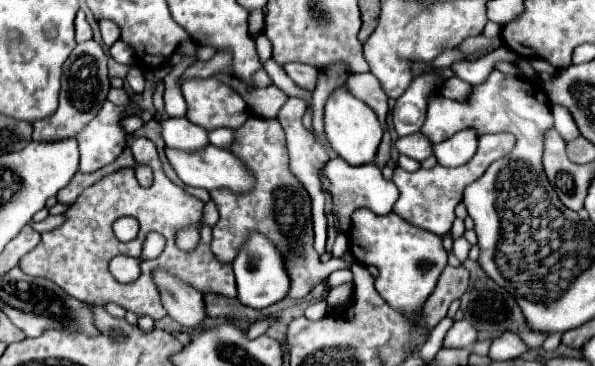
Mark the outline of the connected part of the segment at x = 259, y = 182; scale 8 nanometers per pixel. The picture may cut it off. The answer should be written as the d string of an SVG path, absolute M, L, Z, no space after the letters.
M248 117L248 121L236 129L236 143L230 151L244 159L244 163L252 169L256 175L256 185L248 195L232 195L230 191L210 193L220 211L220 219L212 227L212 252L219 261L232 264L248 237L252 233L262 233L276 245L284 259L284 267L290 277L290 289L286 297L290 299L306 297L318 283L326 281L332 271L350 267L340 259L332 259L328 263L320 261L320 255L314 249L310 199L288 169L286 137L276 119Z

